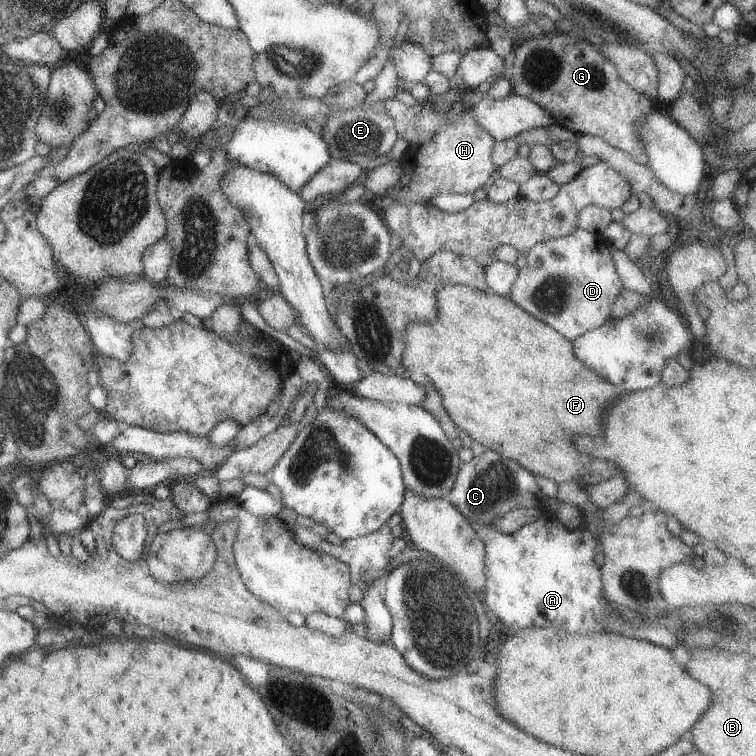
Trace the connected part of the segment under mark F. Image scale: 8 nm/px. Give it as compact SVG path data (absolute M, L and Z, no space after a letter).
M447 284L447 286L437 288L437 292L435 292L435 308L437 308L437 314L435 314L433 320L409 324L405 328L405 332L403 332L405 348L401 352L401 366L403 366L406 372L415 370L415 372L421 372L429 379L433 388L439 393L441 406L445 410L447 418L449 418L456 430L465 432L473 442L481 444L483 450L489 449L497 452L503 458L514 460L521 468L525 468L527 472L551 479L557 484L571 481L579 484L579 486L587 487L591 486L591 484L597 484L601 480L607 480L607 478L611 477L611 474L615 474L619 470L613 462L605 462L605 460L595 460L595 458L583 456L583 454L579 454L579 451L573 448L573 438L577 438L577 436L595 436L595 434L601 432L601 418L605 414L605 408L609 408L617 398L621 398L625 391L618 386L609 384L607 380L599 378L591 368L581 364L573 356L573 348L571 348L571 342L567 338L559 336L555 330L551 330L550 326L537 320L537 318L533 318L533 316L529 316L527 312L523 312L519 306L515 306L511 300L507 300L504 296L495 295L488 291L479 292L479 290L473 290L469 286Z

